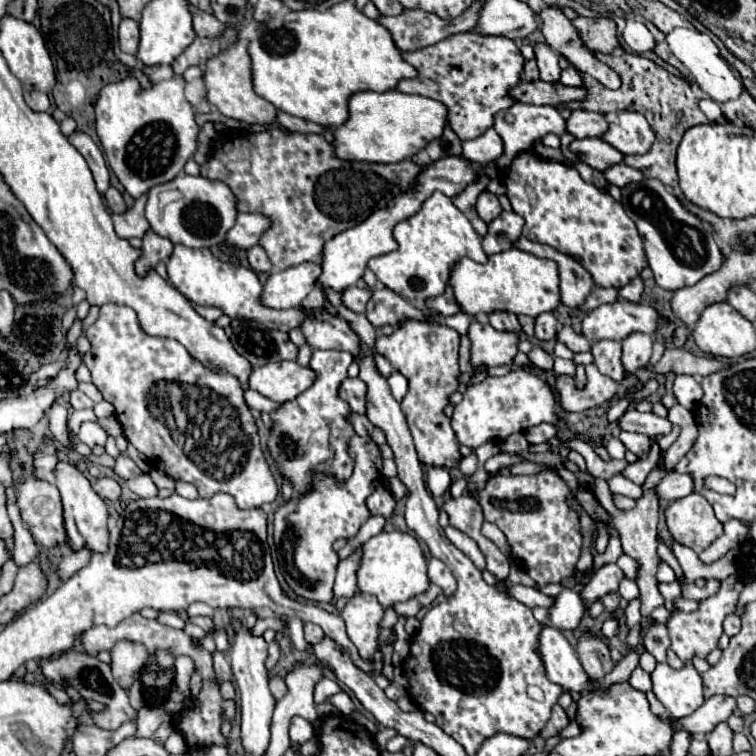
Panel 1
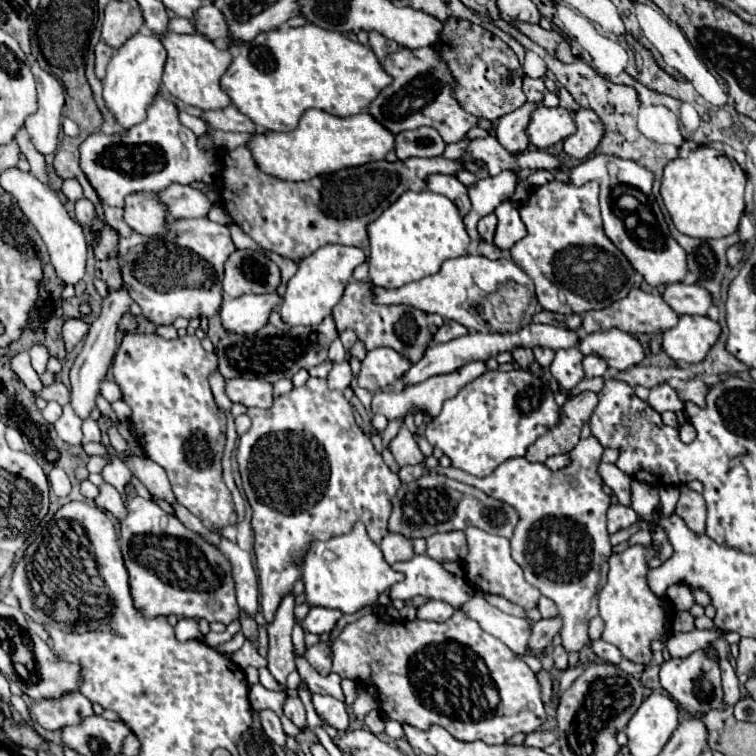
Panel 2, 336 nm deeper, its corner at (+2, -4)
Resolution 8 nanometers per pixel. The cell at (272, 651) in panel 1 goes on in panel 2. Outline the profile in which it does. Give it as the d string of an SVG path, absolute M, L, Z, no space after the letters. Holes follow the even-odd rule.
M256 710L256 714L258 714L258 718L260 718L260 724L262 724L266 736L268 736L270 740L274 740L276 744L284 746L286 734L284 734L284 730L282 730L282 724L280 724L278 714L272 712L272 710Z

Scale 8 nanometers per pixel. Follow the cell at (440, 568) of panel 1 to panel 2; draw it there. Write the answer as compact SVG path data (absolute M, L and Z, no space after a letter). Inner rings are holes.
M428 600L422 608L418 608L418 618L422 618L422 620L444 622L452 614L454 614L454 608L450 604L444 604L442 600Z

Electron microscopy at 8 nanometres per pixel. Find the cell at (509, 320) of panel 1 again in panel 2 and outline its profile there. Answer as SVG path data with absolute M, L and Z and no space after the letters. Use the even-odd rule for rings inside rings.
M514 348L514 350L512 350L512 356L514 356L514 360L516 360L522 368L528 368L528 366L534 362L534 356L532 356L532 350L530 350L530 348Z

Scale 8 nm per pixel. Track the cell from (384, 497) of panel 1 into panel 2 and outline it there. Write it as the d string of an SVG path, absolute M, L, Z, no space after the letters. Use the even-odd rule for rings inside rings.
M310 378L304 386L276 398L272 408L248 408L246 414L250 416L252 426L244 436L240 436L236 458L240 464L244 490L252 506L260 604L264 618L270 622L282 596L288 594L294 582L302 576L302 562L314 540L328 540L332 536L346 534L356 522L362 522L372 540L380 544L388 532L392 498L402 482L398 474L386 466L382 456L374 450L370 438L356 424L350 402L340 390L330 390L326 378Z

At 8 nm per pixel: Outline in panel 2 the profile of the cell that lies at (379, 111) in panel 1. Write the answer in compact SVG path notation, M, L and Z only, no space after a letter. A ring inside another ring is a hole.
M308 110L300 118L300 124L292 132L270 132L256 134L248 146L260 170L280 176L282 180L310 180L318 174L336 172L340 168L352 168L376 160L384 160L388 152L396 146L396 136L380 124L370 112L360 112L354 116L334 116L324 110Z

